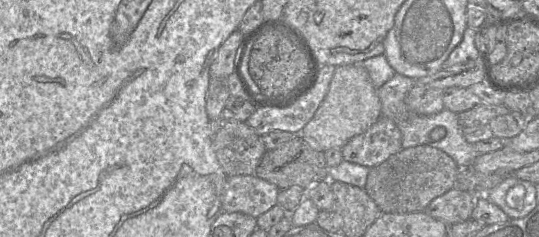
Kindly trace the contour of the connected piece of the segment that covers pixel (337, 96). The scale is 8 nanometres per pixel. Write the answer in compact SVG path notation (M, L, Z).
M359 64L336 67L328 92L300 135L314 149L325 152L342 148L350 139L368 130L381 117L377 88L366 69Z

